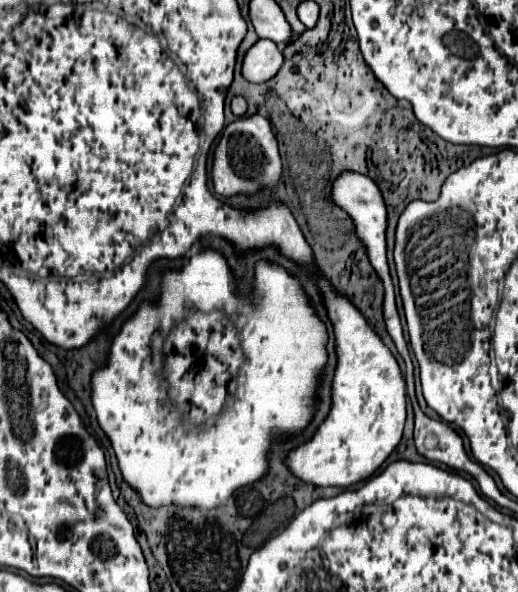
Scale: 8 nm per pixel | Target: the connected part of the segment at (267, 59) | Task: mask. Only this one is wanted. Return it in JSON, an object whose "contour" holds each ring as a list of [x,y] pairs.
{"contour":[[[258,39],[244,55],[242,75],[250,83],[264,83],[278,73],[282,63],[284,57],[280,47],[274,41]]]}

